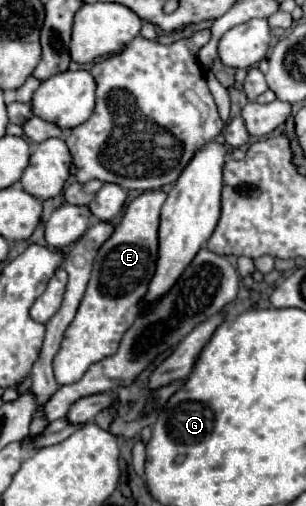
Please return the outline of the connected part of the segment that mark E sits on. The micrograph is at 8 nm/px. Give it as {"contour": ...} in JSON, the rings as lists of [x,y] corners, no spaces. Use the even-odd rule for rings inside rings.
{"contour":[[[161,189],[145,191],[135,197],[127,205],[113,235],[97,251],[87,291],[81,299],[75,319],[69,323],[63,335],[61,349],[53,359],[53,373],[59,385],[79,381],[89,365],[113,355],[119,349],[123,333],[133,325],[133,319],[137,319],[141,299],[155,273],[157,227],[165,199],[167,195]]]}

